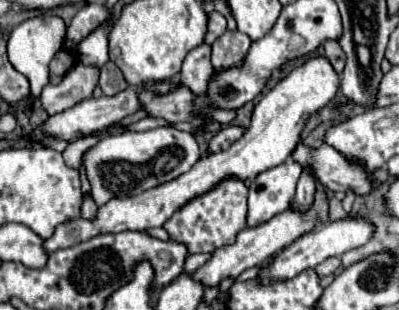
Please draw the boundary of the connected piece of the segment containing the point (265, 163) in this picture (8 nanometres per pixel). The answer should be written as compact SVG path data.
M326 57L308 59L304 65L292 69L286 79L282 79L274 89L270 89L270 93L266 93L262 97L262 101L254 107L250 127L246 129L242 139L238 139L230 149L214 153L214 155L202 155L198 159L198 163L188 173L180 175L178 179L174 179L170 183L152 187L152 189L148 189L140 195L134 195L134 197L110 199L102 207L98 207L98 213L94 219L76 217L76 219L68 219L68 221L60 223L56 227L54 235L50 239L44 239L44 249L48 253L52 253L58 249L78 245L78 243L88 241L94 235L102 235L102 233L144 231L150 227L162 227L162 223L166 219L170 219L170 215L178 207L182 207L190 199L210 191L224 177L236 175L242 181L254 179L258 173L284 163L292 155L296 143L300 141L300 131L304 129L308 115L318 111L320 107L324 107L330 99L334 99L338 87L340 87L340 77L332 69L332 65L328 63Z

